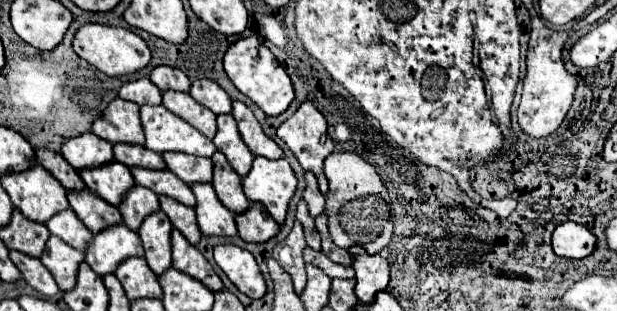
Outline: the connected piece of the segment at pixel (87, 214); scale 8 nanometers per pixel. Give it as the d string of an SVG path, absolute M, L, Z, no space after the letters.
M83 190L79 194L69 192L69 204L73 212L79 216L79 220L93 232L97 234L99 230L105 230L109 226L121 224L121 212L119 208L107 204L103 198L91 194L89 190Z

